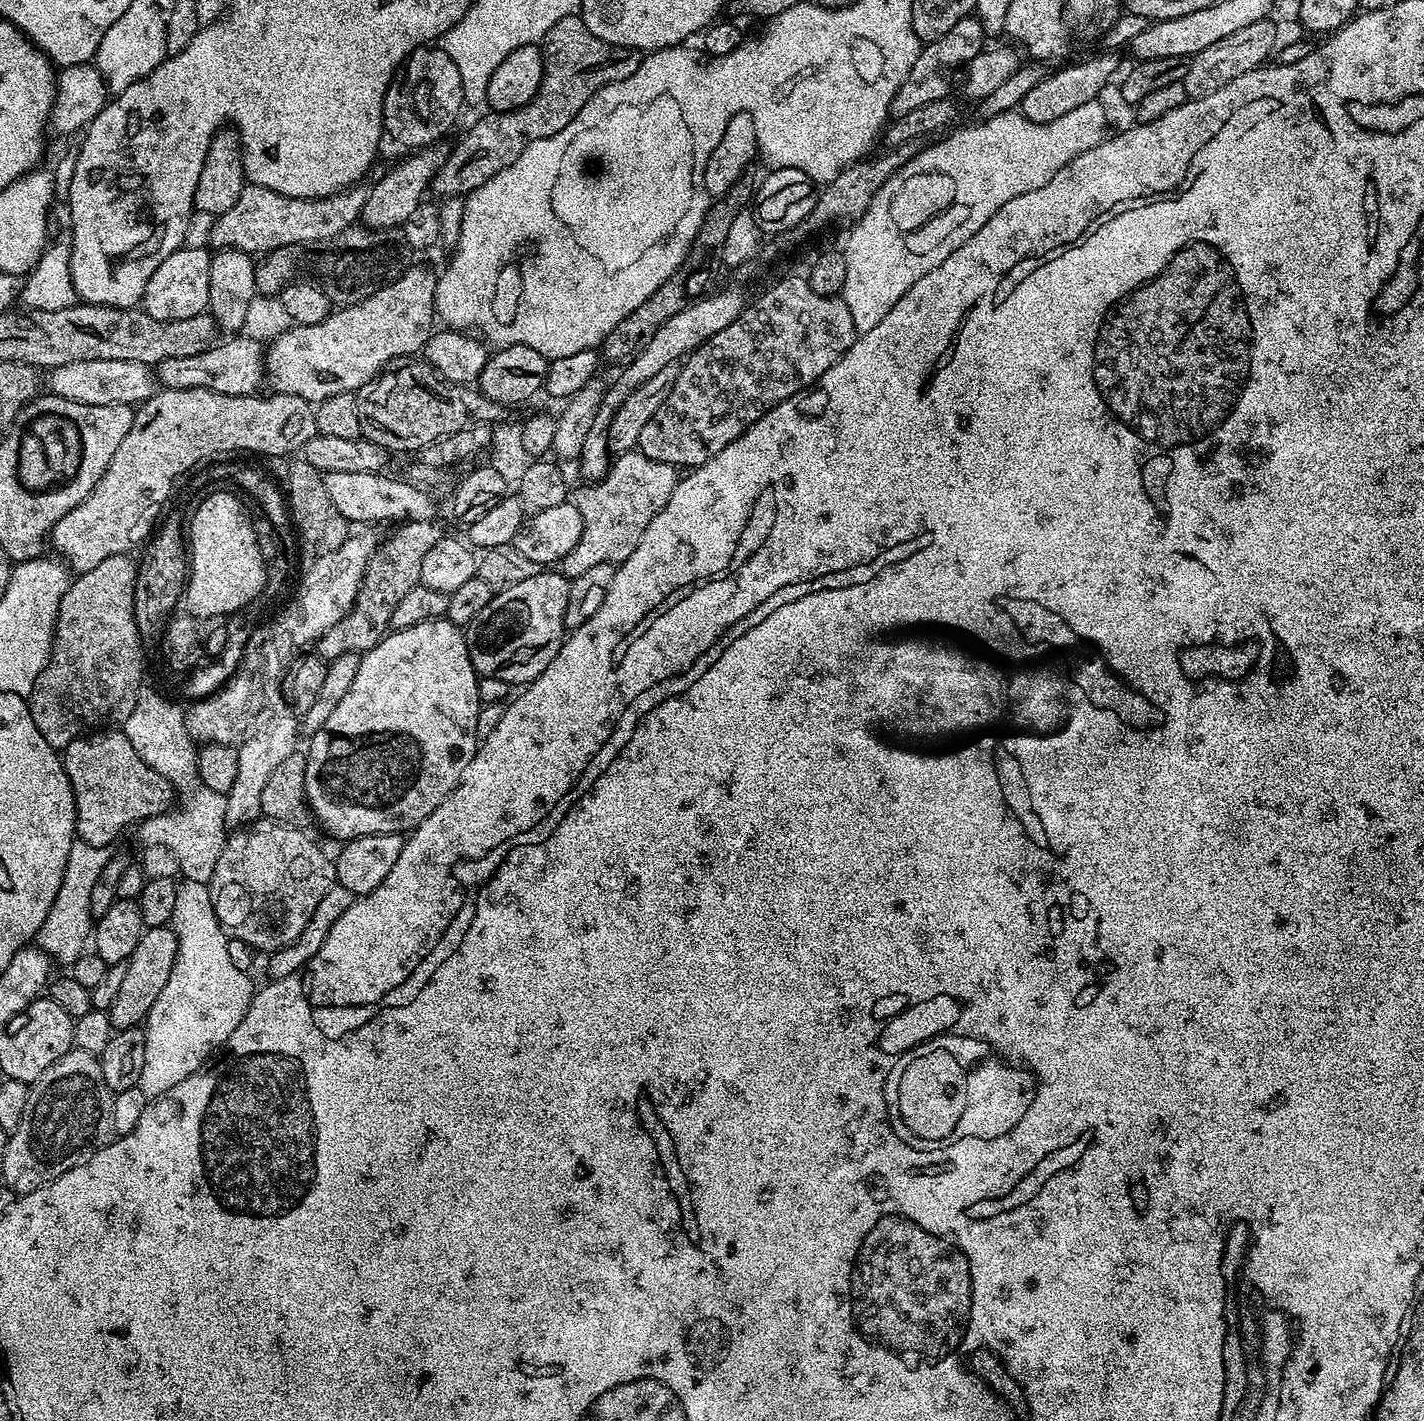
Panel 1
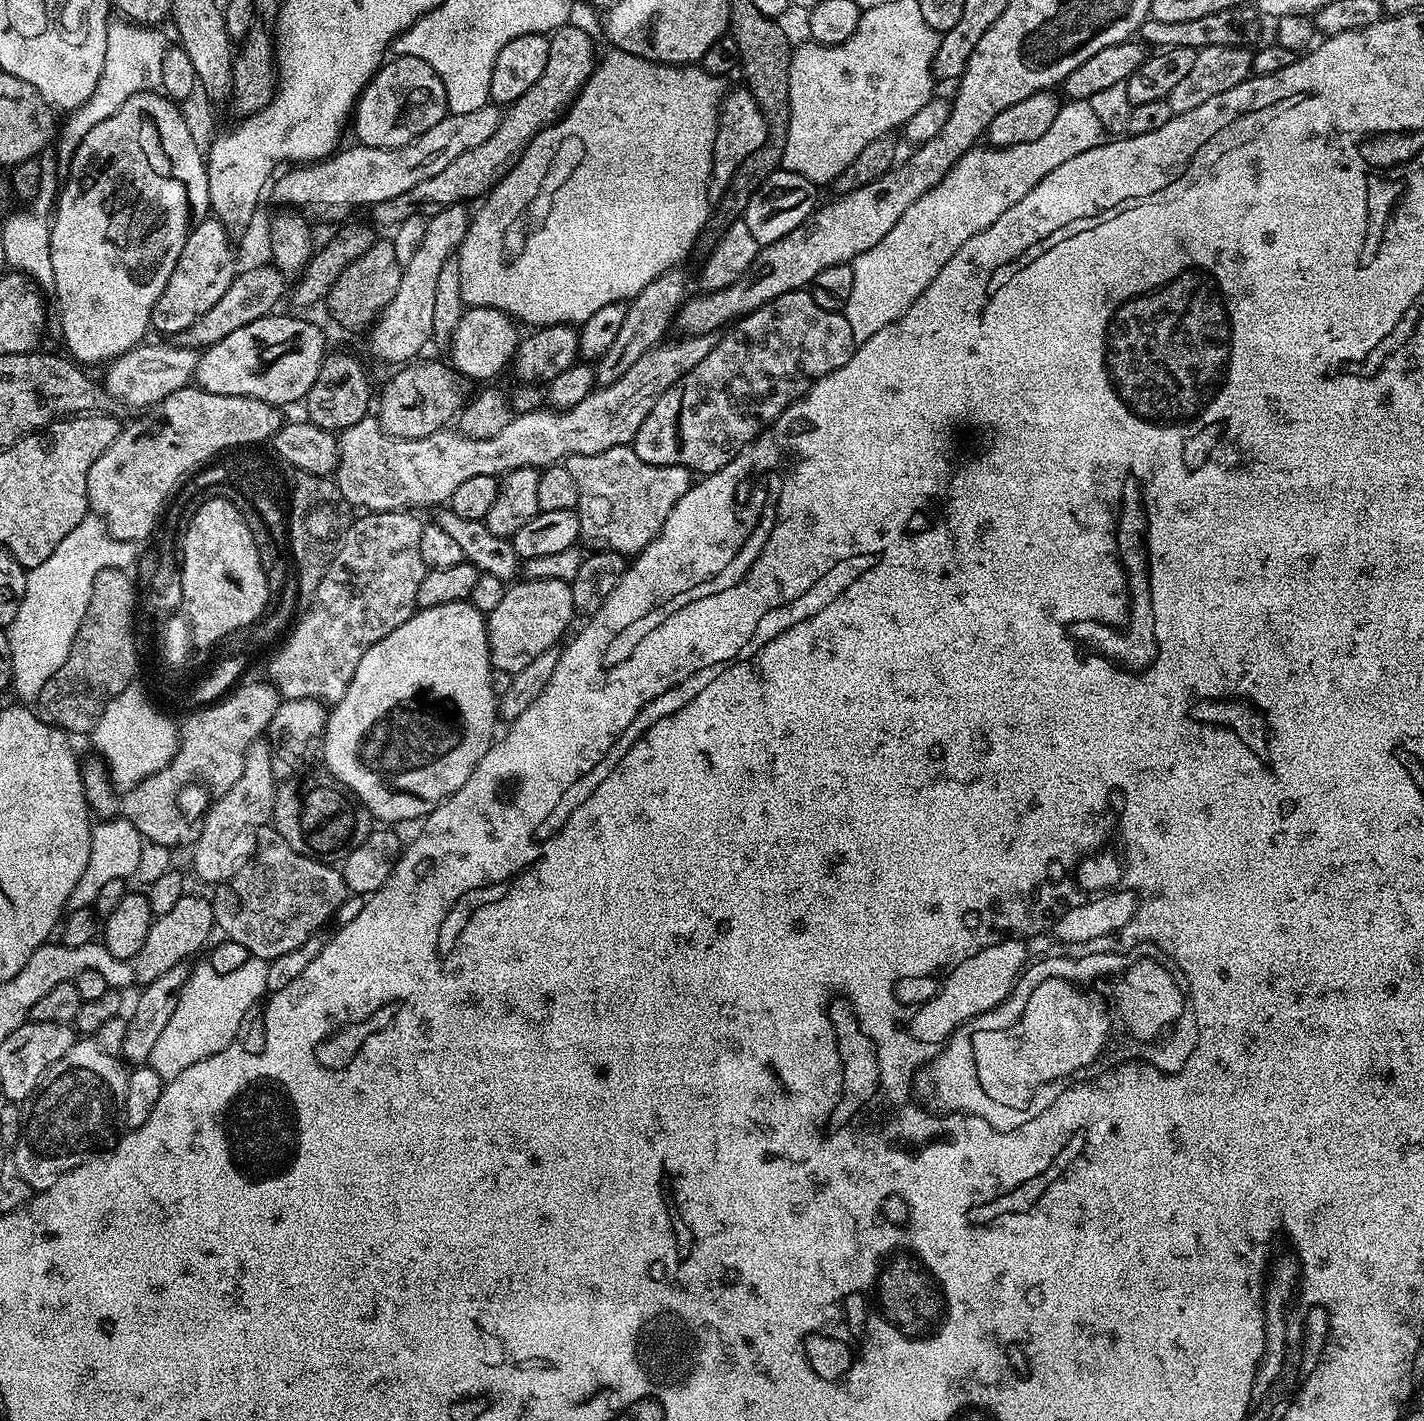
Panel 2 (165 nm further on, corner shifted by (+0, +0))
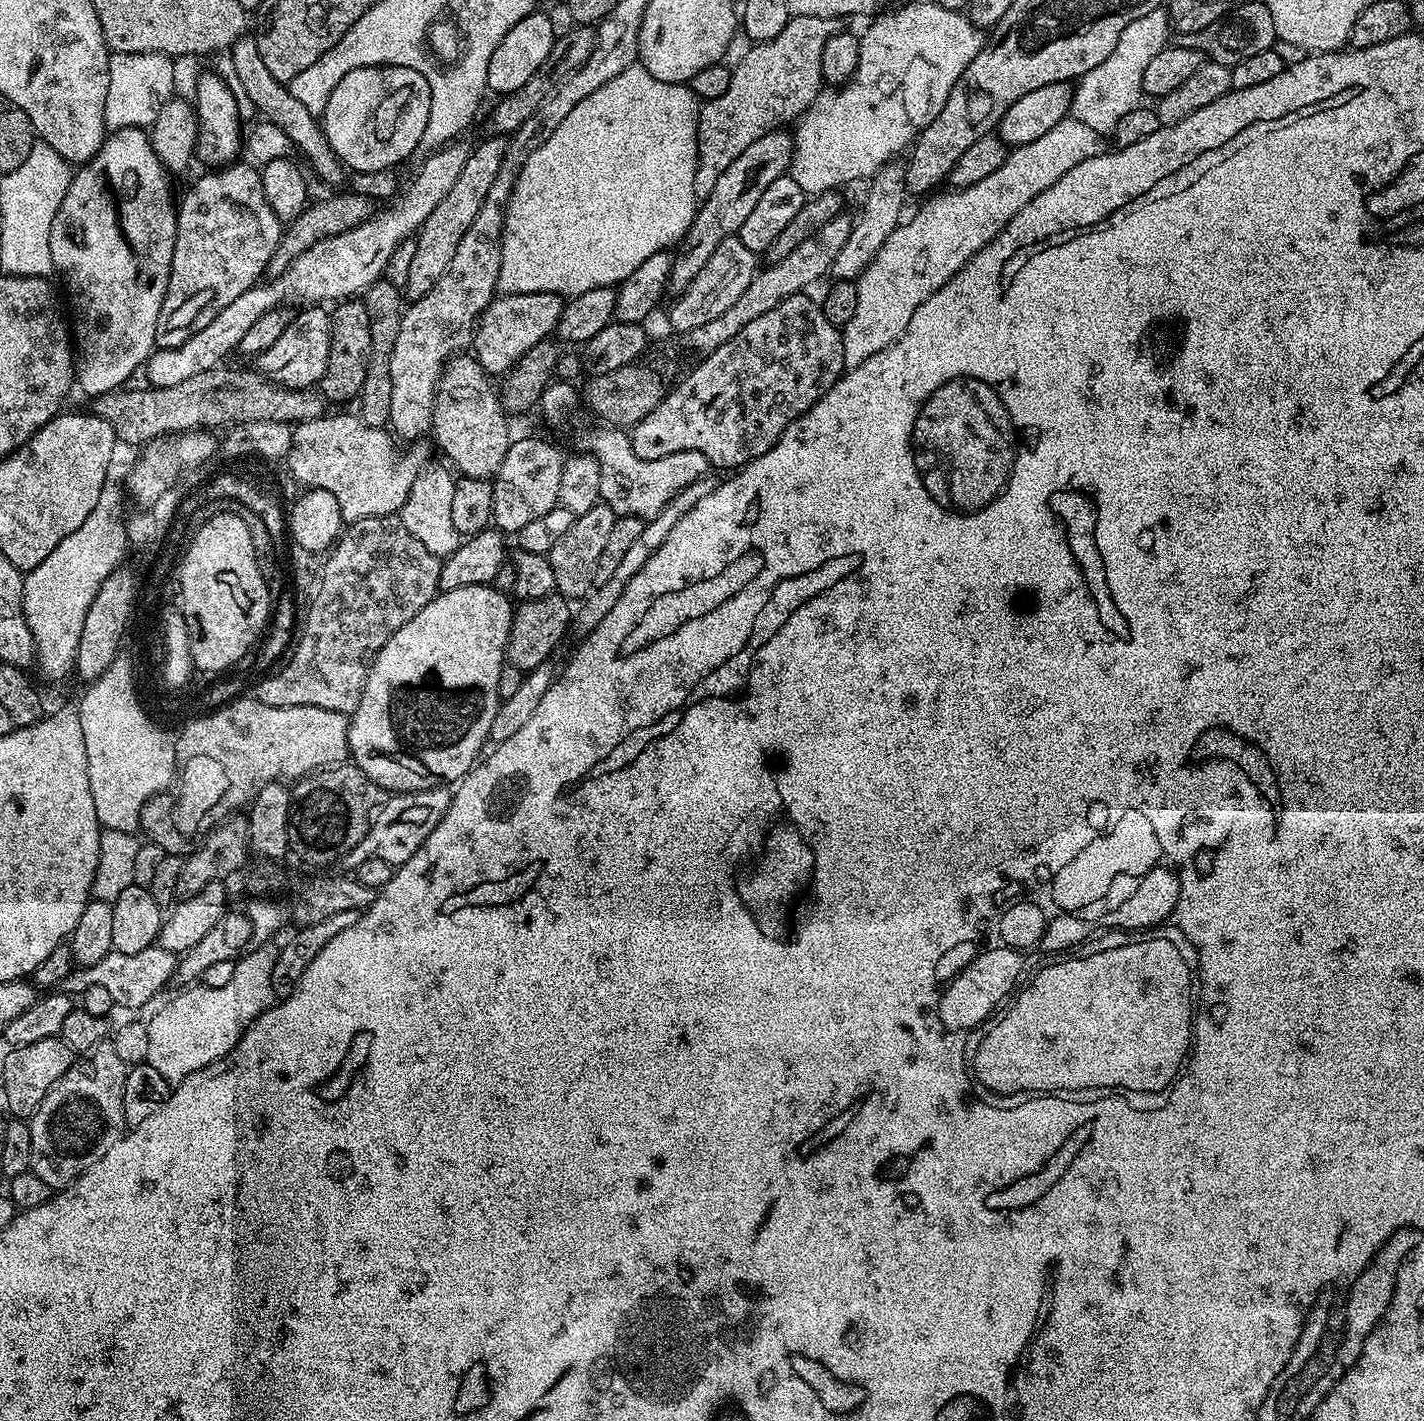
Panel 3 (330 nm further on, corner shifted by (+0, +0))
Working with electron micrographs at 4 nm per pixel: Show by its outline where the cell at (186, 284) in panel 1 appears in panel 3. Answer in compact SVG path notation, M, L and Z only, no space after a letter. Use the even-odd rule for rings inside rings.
M233 162L215 170L208 170L205 176L198 177L189 186L184 201L179 201L174 258L170 266L166 294L162 298L162 310L158 310L156 348L182 346L188 338L198 334L198 330L210 326L210 322L213 322L234 298L256 287L266 273L271 255L279 245L282 221L274 214L274 210L270 210L270 202L266 202L259 171L251 163L240 163Z

